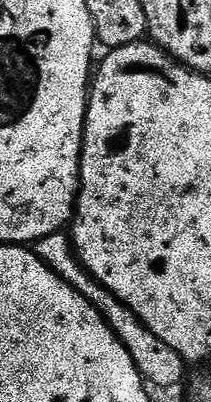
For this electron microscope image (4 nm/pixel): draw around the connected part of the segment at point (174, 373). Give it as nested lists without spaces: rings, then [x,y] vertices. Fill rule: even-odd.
[[[59,230],[55,234],[49,234],[33,245],[36,255],[57,275],[65,281],[81,296],[91,301],[93,307],[108,321],[109,327],[119,336],[121,343],[131,352],[136,367],[141,370],[144,378],[160,385],[173,385],[182,380],[181,374],[187,370],[187,364],[175,349],[171,349],[165,341],[159,340],[155,333],[151,333],[148,324],[140,318],[125,303],[119,301],[110,290],[106,289],[76,257],[73,249],[72,238],[68,232]]]

